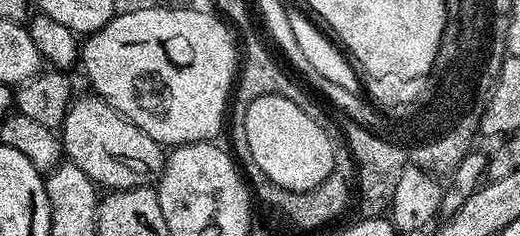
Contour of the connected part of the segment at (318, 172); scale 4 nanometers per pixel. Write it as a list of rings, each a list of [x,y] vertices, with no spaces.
[[[257,96],[257,100],[248,106],[245,131],[257,168],[261,168],[261,172],[281,188],[305,192],[317,188],[317,184],[336,173],[333,144],[323,126],[301,112],[297,104],[285,96]]]

